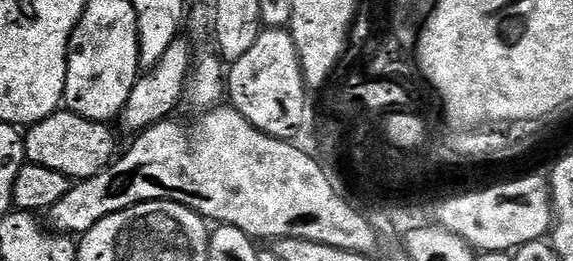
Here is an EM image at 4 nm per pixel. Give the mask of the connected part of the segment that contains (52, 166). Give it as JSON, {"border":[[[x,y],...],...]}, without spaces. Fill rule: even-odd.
{"border":[[[64,108],[56,110],[51,116],[39,120],[24,131],[25,156],[34,166],[42,166],[51,172],[59,172],[64,178],[80,180],[90,178],[103,172],[118,157],[117,138],[109,131],[110,127],[103,122],[92,122],[83,116],[73,114]]]}

